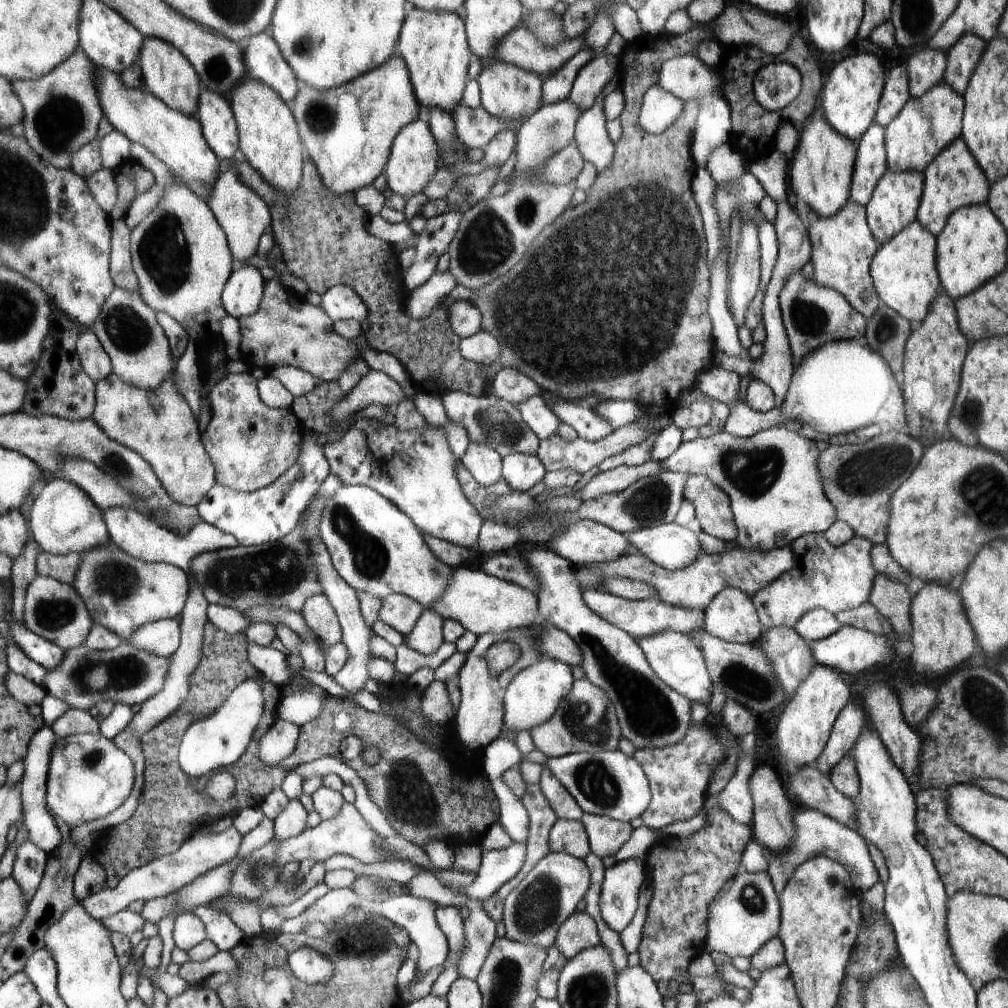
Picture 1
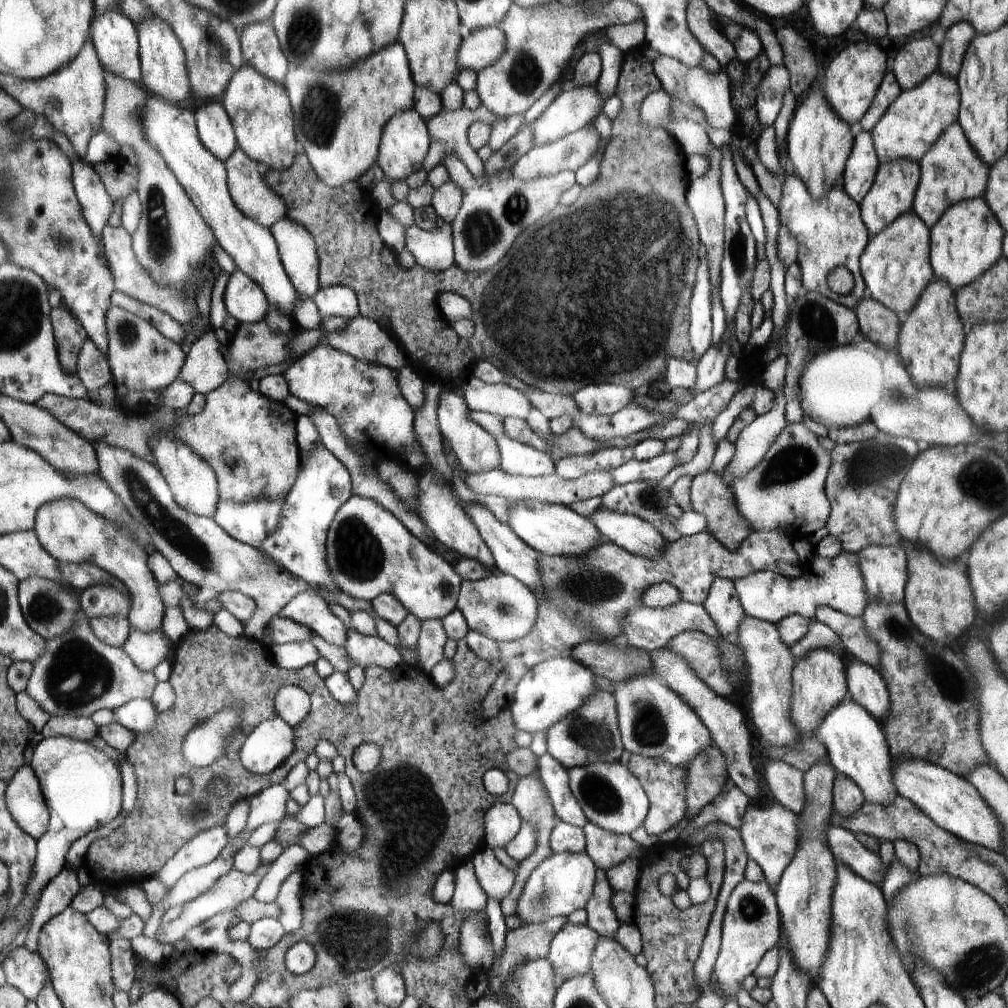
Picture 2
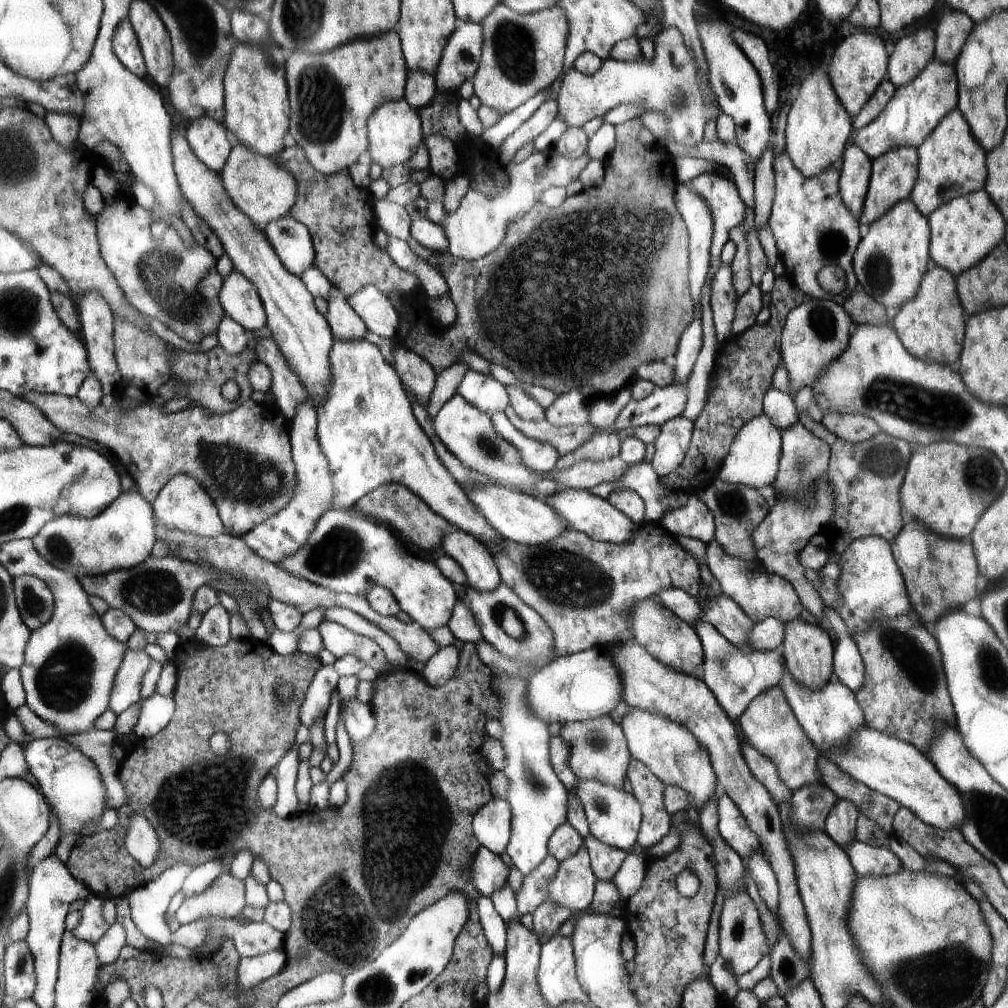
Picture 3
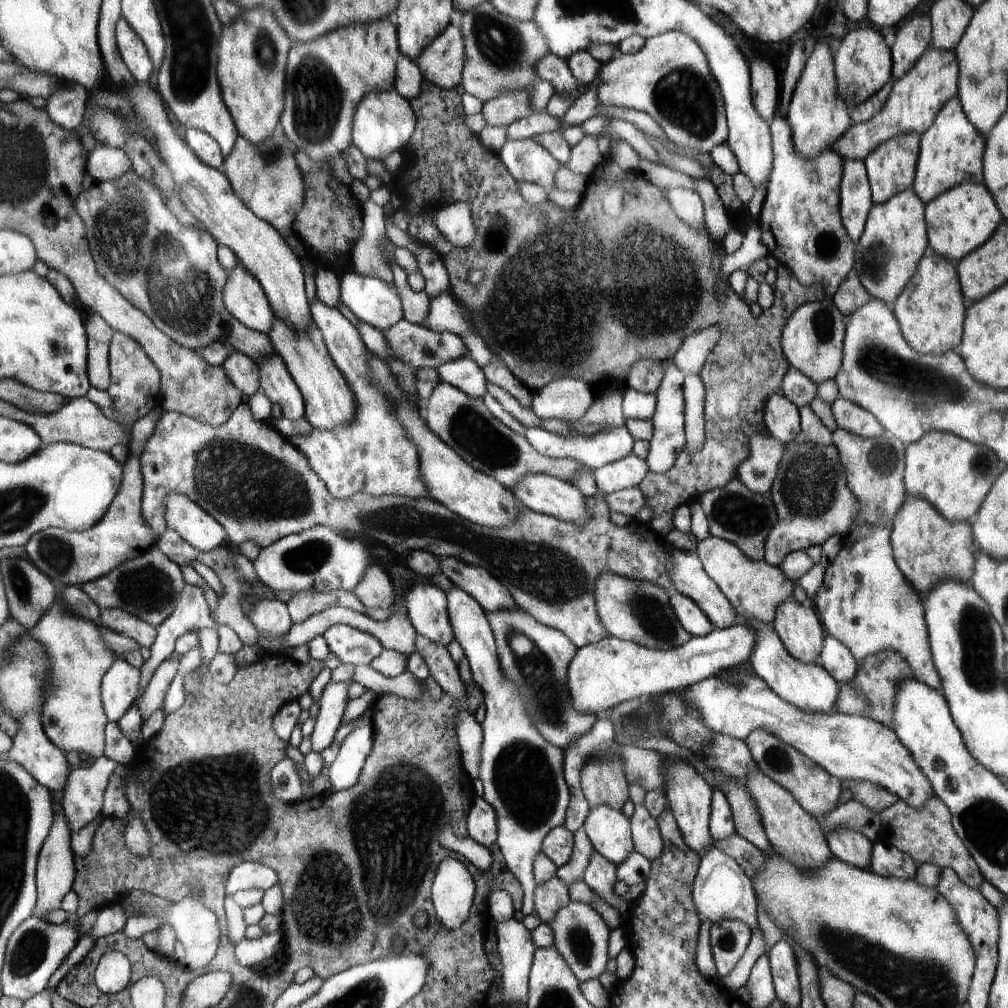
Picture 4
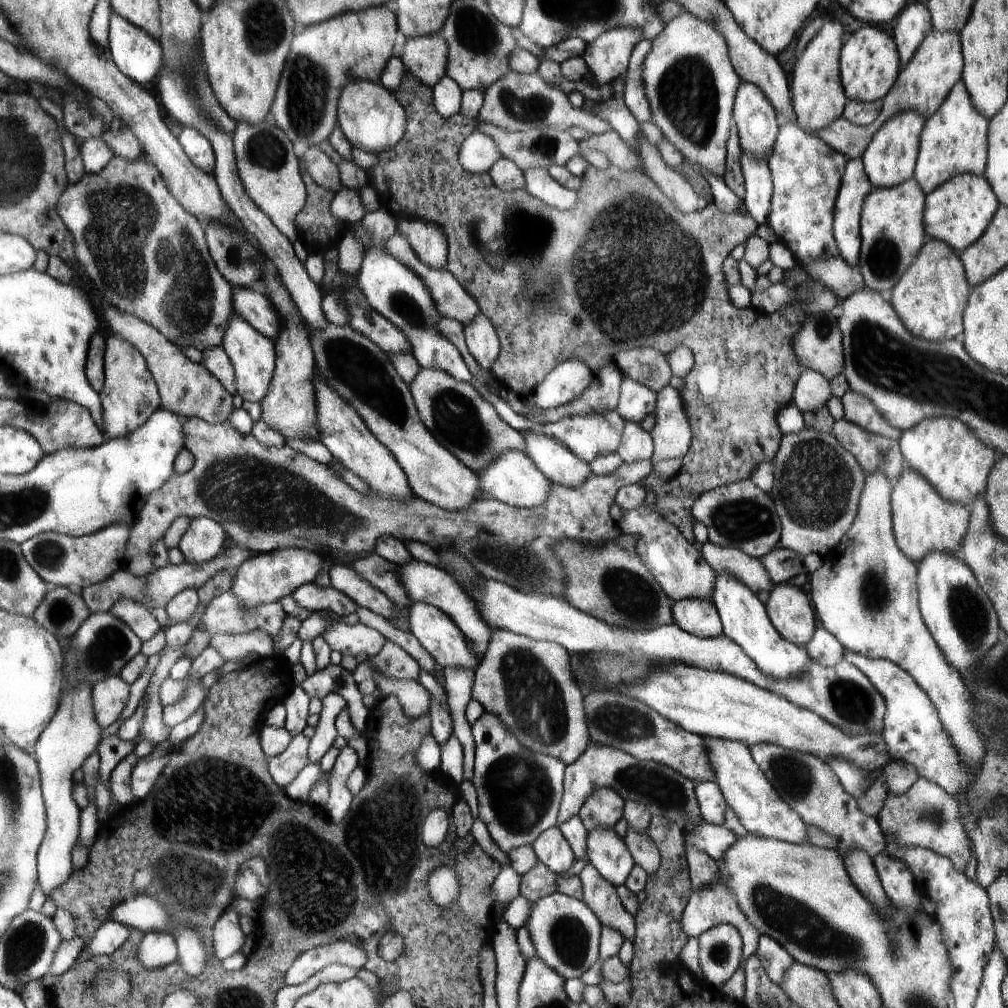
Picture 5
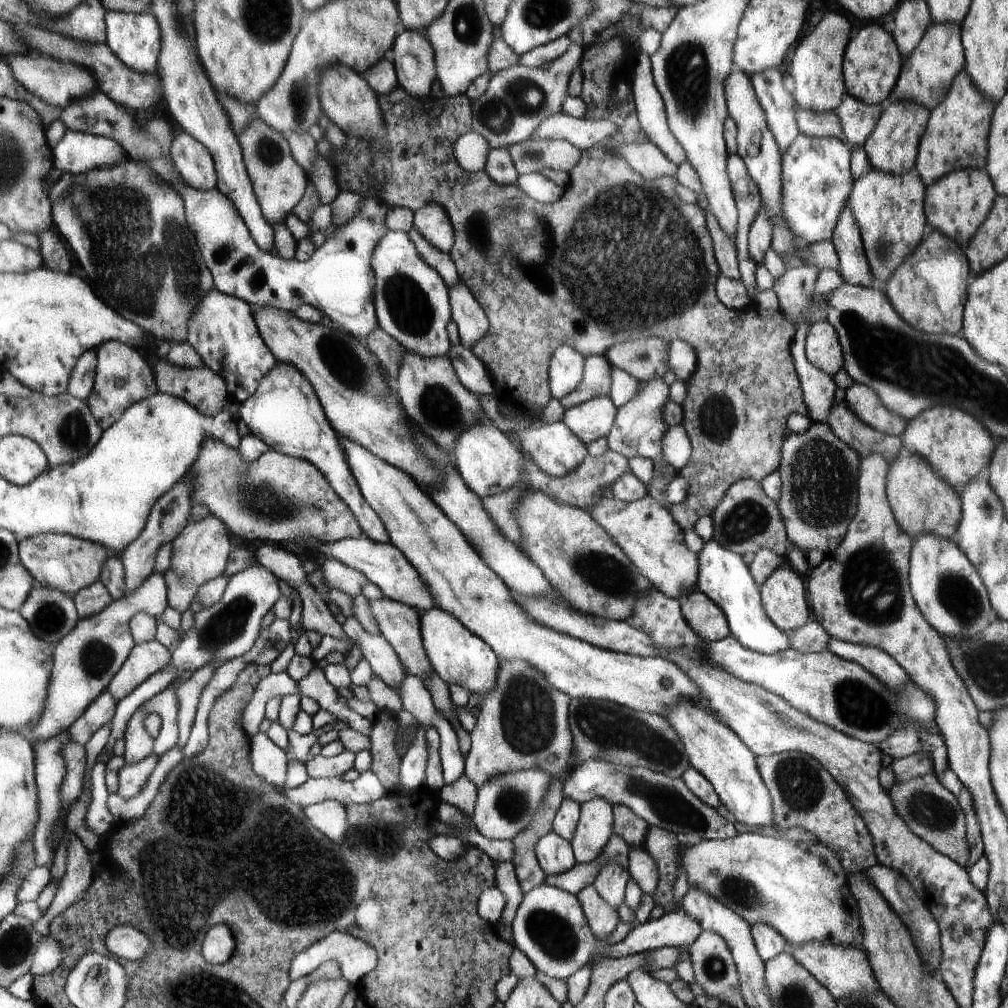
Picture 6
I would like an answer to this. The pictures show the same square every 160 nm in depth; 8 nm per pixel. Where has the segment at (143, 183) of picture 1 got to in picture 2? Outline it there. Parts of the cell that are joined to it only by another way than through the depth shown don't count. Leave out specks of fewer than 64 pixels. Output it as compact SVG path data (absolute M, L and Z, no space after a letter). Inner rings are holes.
M121 158L93 166L96 174L102 179L108 194L113 200L113 209L109 216L110 226L121 225L120 210L126 198L136 192L138 172L136 168L123 164Z

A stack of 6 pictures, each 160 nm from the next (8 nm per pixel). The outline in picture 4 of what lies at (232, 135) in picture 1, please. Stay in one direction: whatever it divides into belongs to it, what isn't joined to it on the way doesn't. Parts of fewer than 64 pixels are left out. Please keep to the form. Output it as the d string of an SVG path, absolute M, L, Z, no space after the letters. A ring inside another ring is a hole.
M188 127L184 141L205 165L222 170L222 162L225 162L222 158L222 148L210 133Z

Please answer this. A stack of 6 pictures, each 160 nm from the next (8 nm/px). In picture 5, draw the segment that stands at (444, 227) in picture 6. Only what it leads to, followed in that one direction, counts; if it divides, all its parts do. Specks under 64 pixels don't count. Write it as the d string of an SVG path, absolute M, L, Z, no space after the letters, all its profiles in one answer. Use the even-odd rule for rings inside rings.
M418 217L399 218L398 232L408 239L419 259L433 269L444 269L448 245L445 234L434 223Z

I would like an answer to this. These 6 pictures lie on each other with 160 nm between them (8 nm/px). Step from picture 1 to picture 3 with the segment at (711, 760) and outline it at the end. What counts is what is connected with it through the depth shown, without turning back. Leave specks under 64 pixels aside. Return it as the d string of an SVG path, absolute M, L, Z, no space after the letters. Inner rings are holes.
M637 760L630 763L628 780L632 785L632 794L640 801L643 810L644 822L641 824L637 843L645 853L653 844L660 842L671 831L673 826L672 815L665 809L663 803L665 784L643 762Z

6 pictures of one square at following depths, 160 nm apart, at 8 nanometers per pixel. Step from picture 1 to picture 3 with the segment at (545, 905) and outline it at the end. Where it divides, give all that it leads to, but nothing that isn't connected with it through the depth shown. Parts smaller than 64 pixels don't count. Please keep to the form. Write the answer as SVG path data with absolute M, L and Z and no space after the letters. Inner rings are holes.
M583 844L576 855L559 862L555 876L548 881L546 898L574 914L582 914L591 906L597 881Z

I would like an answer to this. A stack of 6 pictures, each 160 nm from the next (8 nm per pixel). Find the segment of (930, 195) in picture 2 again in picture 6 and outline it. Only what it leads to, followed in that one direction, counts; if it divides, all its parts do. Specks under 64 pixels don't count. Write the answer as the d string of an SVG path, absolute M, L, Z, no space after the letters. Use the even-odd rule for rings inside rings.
M964 70L954 77L946 98L931 110L917 150L915 167L927 188L949 172L963 168L986 168L987 146L995 104L987 99Z

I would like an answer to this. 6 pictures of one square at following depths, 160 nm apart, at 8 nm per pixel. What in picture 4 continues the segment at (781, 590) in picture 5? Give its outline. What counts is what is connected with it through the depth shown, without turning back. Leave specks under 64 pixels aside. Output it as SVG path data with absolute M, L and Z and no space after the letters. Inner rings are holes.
M790 596L778 608L772 629L799 661L807 665L819 662L826 639L812 607L802 606Z

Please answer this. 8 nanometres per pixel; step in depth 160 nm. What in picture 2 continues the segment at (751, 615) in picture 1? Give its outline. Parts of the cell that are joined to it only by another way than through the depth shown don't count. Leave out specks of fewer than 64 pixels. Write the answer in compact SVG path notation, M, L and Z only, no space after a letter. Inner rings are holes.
M714 578L708 596L702 605L712 617L719 635L729 643L739 646L739 628L745 610L738 598L735 584L729 578Z

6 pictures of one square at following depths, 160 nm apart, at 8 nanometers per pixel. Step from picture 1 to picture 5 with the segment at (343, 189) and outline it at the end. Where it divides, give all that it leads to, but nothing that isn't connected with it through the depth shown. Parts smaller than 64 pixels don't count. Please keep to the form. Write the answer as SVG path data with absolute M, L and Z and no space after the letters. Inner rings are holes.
M387 6L348 11L338 20L306 26L294 33L293 50L289 52L270 110L275 123L292 142L307 141L309 147L314 147L329 140L338 126L343 88L355 80L380 84L384 67L398 52L398 36L402 36L402 29L397 27L397 15Z

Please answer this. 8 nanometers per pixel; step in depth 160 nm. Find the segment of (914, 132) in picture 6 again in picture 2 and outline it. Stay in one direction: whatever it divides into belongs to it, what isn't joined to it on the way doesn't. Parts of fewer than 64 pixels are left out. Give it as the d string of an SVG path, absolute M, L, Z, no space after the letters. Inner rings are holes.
M894 159L886 164L882 163L882 172L877 172L878 184L874 184L874 192L870 192L870 196L865 196L866 204L860 204L861 216L865 221L870 238L884 231L903 213L912 210L921 175L919 168L919 162L910 159Z

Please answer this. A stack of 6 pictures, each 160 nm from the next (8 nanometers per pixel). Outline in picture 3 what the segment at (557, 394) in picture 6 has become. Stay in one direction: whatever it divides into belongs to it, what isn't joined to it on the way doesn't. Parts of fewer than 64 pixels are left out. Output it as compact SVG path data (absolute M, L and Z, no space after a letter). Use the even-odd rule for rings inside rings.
M581 389L561 393L545 410L545 418L554 426L583 425L588 423L589 406L592 400L587 399Z

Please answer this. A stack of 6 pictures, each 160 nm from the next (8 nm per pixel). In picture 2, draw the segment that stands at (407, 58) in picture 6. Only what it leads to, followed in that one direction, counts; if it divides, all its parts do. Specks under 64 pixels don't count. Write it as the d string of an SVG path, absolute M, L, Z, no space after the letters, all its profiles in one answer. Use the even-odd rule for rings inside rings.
M462 25L463 46L459 51L462 68L470 68L477 74L494 64L506 52L506 32L498 27L469 29Z

